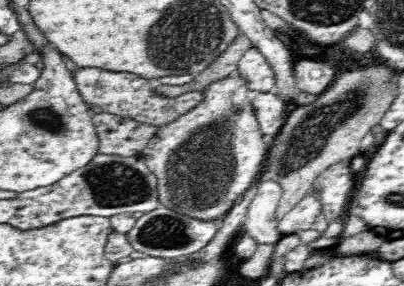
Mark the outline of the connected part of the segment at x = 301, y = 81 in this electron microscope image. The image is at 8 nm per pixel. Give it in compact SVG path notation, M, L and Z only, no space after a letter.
M304 56L293 65L293 73L300 91L317 96L338 77L338 73L329 63Z

